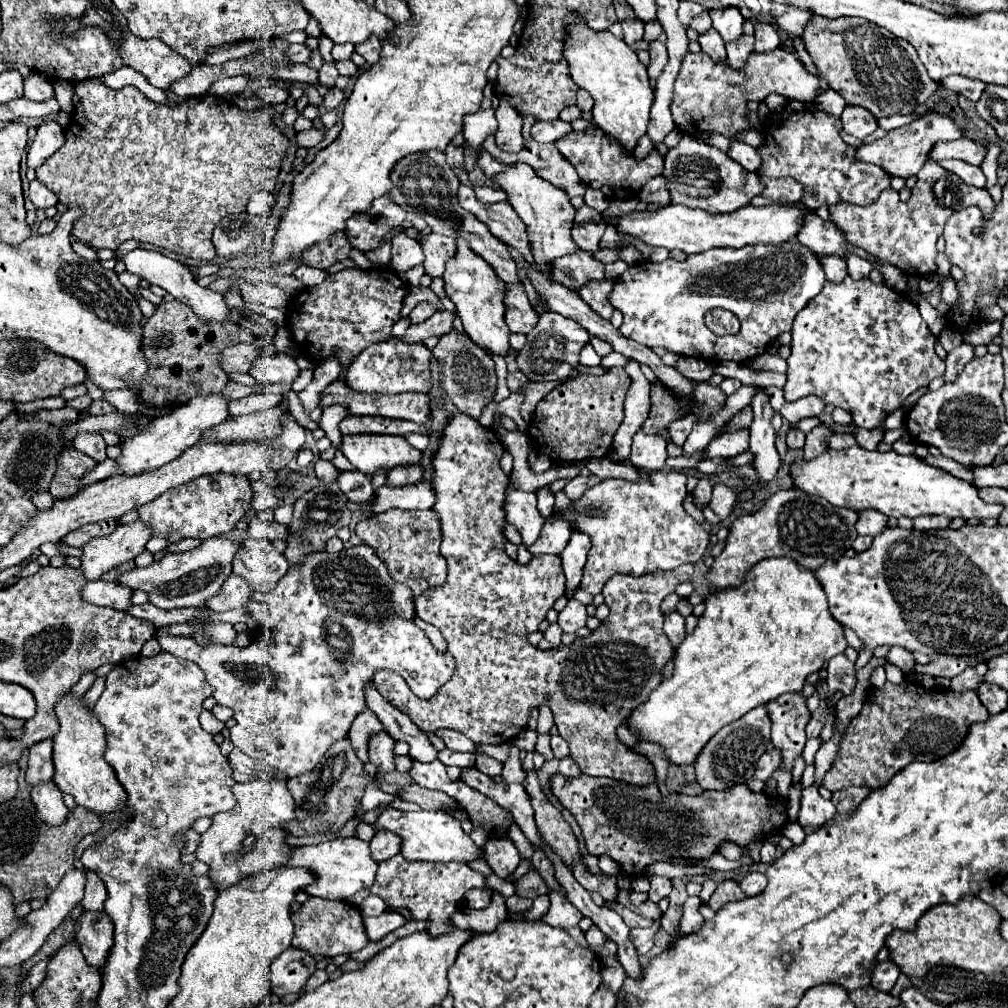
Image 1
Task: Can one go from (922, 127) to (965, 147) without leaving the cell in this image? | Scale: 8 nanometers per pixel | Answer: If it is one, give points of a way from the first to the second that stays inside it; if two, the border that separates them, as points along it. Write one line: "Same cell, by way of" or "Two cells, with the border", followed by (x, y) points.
Two cells, with the border (930, 161), (929, 154), (931, 153), (931, 150), (933, 150), (935, 144), (940, 143), (940, 141), (958, 140), (959, 138), (962, 138), (964, 136)

